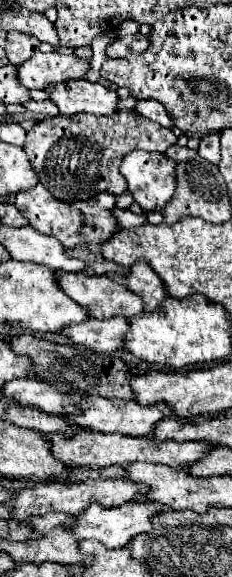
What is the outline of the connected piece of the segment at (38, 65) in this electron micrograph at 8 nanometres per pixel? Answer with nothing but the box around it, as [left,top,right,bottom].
[18,51,90,89]

